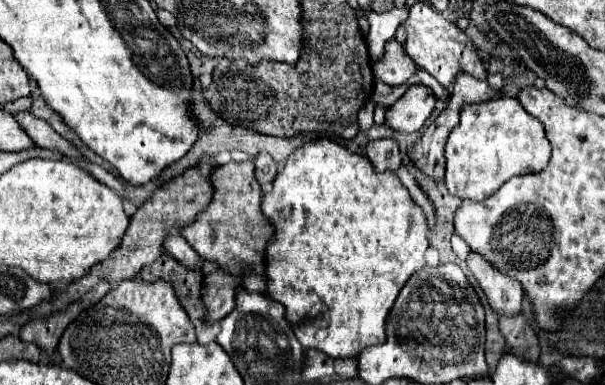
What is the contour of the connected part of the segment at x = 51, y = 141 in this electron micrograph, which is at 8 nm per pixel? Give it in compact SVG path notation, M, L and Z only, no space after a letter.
M28 111L16 113L16 117L18 117L18 123L22 125L22 129L34 139L34 143L38 147L50 149L50 151L58 151L58 153L62 153L66 157L72 157L72 159L84 159L82 153L70 141L66 141L62 135L58 135L46 121L36 119Z

